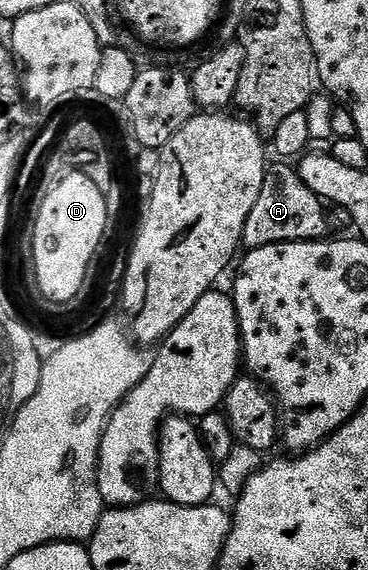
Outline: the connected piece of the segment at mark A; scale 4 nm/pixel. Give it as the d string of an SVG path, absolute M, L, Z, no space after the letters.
M278 164L269 171L264 180L264 188L260 188L260 196L256 200L256 205L252 208L252 213L248 215L248 224L244 224L242 233L242 246L246 250L255 250L268 244L284 244L285 242L321 242L327 237L330 230L330 218L326 215L328 211L327 203L321 198L317 198L313 192L302 182L297 169L290 164Z

